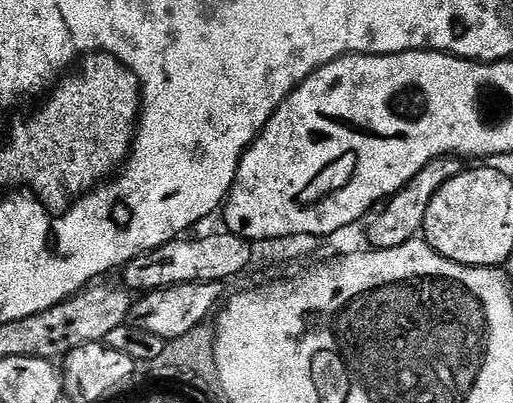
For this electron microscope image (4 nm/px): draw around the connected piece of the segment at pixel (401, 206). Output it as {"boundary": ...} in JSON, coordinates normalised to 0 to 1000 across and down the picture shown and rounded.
{"boundary":[[[887,387],[844,395],[793,459],[772,471],[737,516],[725,519],[712,541],[712,553],[715,551],[713,608],[727,620],[749,620],[789,605],[811,588],[825,568],[825,536],[836,496],[865,454],[895,432],[899,419],[895,402],[897,395]]]}

